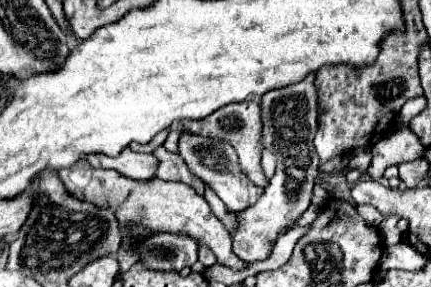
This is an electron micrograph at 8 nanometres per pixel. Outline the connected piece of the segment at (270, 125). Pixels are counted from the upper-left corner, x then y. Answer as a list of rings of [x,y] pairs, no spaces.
[[[314,74],[306,76],[298,84],[270,90],[262,98],[262,144],[266,150],[276,152],[278,170],[264,188],[264,194],[256,204],[236,214],[236,230],[232,234],[232,252],[242,262],[266,260],[276,244],[276,238],[290,228],[312,204],[314,178],[318,176],[318,154],[314,150],[318,118],[318,90],[314,88]]]

